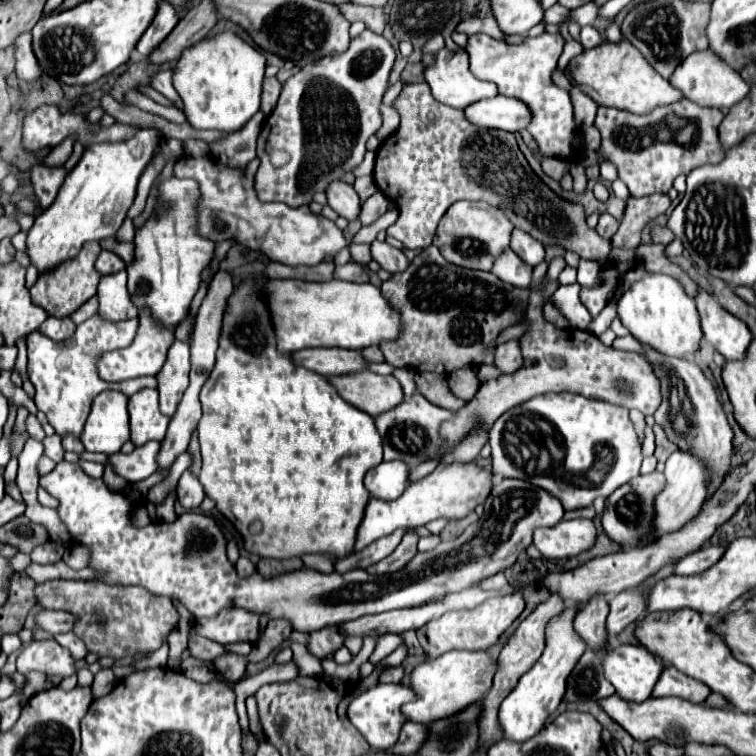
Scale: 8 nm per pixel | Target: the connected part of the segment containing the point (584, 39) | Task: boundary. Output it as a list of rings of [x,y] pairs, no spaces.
[[[590,27],[580,29],[580,45],[582,45],[582,49],[592,49],[592,47],[596,47],[600,43],[602,43],[602,37],[598,35],[596,29],[590,29]]]

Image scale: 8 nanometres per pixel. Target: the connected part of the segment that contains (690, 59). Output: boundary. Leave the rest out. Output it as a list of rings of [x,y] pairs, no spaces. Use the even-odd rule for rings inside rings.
[[[710,49],[706,51],[696,51],[692,55],[688,55],[672,73],[670,83],[680,89],[684,93],[686,99],[704,105],[704,107],[716,107],[716,109],[730,109],[732,105],[740,103],[748,93],[750,87],[748,83],[734,71],[730,69],[722,59],[718,59],[716,55],[712,55]]]

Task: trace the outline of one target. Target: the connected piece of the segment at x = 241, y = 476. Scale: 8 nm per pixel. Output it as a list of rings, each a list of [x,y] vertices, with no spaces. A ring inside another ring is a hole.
[[[248,277],[242,281],[236,291],[228,297],[228,305],[224,311],[224,321],[222,321],[222,331],[220,331],[220,349],[216,355],[216,365],[214,371],[210,373],[204,389],[201,389],[199,396],[202,406],[202,419],[198,425],[198,441],[200,453],[202,453],[202,469],[200,469],[200,483],[205,494],[216,501],[216,507],[220,509],[222,515],[226,515],[234,527],[242,533],[244,537],[244,547],[248,553],[256,553],[260,557],[276,557],[276,559],[290,559],[290,557],[300,557],[304,553],[332,553],[338,559],[344,557],[354,547],[356,541],[356,531],[358,525],[364,517],[364,507],[370,499],[368,489],[364,487],[364,475],[368,469],[376,467],[382,461],[382,441],[380,433],[374,425],[374,419],[356,409],[354,405],[348,405],[338,393],[336,387],[328,381],[328,377],[320,373],[312,373],[310,369],[304,369],[302,365],[296,365],[290,353],[280,353],[276,347],[276,331],[272,323],[272,315],[268,309],[268,295],[264,291],[264,283],[260,283],[256,277]],[[252,521],[262,521],[262,531],[252,533],[248,527]]]

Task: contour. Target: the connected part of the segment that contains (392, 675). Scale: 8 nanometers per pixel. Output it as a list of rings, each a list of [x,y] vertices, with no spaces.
[[[402,667],[386,669],[386,671],[380,675],[380,683],[400,683],[402,675],[404,675],[404,669],[402,669]]]

